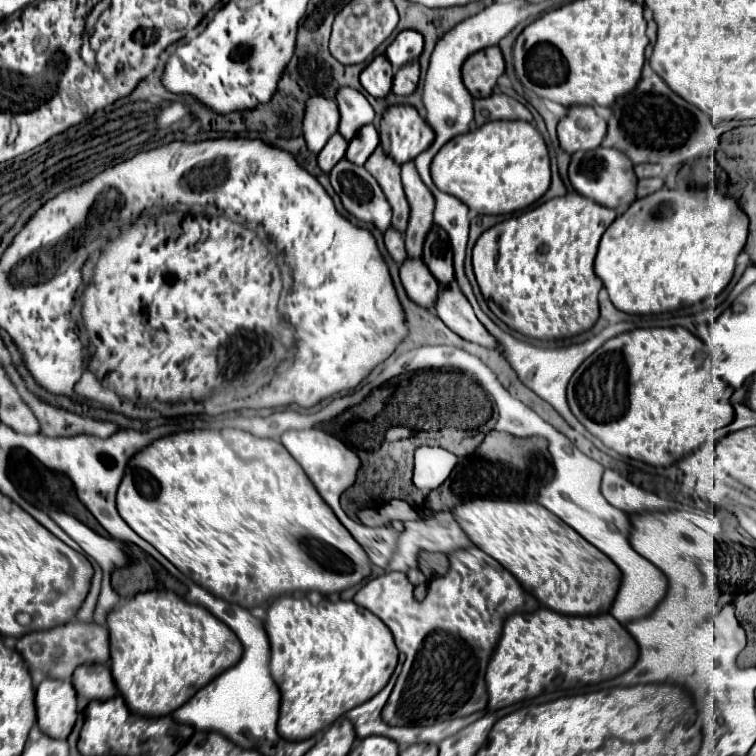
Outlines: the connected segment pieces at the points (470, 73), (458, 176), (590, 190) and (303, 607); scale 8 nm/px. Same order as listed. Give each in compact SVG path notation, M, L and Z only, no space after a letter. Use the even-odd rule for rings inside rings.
M489 47L477 51L473 57L465 61L463 83L475 99L489 97L503 71L505 71L505 59L501 55L501 49Z
M493 121L445 143L431 163L437 189L453 193L483 215L505 215L533 205L551 183L549 151L541 133L525 121Z
M597 147L591 151L577 151L575 155L571 155L571 163L569 163L569 181L575 187L577 193L581 193L583 197L597 201L599 205L605 207L613 207L617 209L621 203L631 203L635 201L633 197L633 189L637 183L637 177L633 173L633 163L617 149L607 149L607 147Z
M281 597L267 609L265 631L271 643L271 675L277 679L277 687L281 691L277 731L289 741L313 737L343 713L357 707L361 701L367 701L373 693L379 693L387 685L399 659L387 625L353 601L339 599L331 603L329 599L323 599L319 605L311 605L307 597Z

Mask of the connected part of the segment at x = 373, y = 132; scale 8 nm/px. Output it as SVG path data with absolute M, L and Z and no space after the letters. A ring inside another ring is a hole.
M365 125L365 129L361 129L361 133L357 133L357 137L353 137L353 141L349 143L345 159L351 161L353 165L365 165L365 161L371 157L377 145L379 145L377 129L373 125Z

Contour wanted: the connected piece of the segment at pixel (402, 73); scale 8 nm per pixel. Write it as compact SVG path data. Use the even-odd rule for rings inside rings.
M419 63L403 65L393 77L393 93L395 95L413 95L419 83Z

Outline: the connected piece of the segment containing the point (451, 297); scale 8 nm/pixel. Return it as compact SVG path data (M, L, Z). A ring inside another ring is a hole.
M457 285L441 289L441 301L437 303L437 317L459 337L483 345L485 349L501 349L497 339L475 317L473 307L463 297Z

